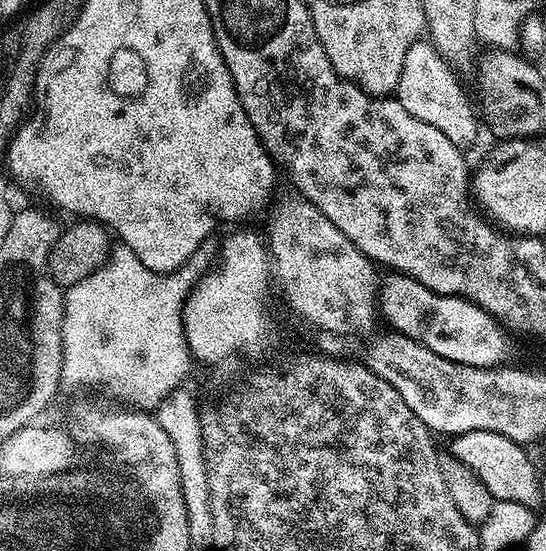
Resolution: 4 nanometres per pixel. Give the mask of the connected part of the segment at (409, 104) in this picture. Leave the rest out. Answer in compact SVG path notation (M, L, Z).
M418 40L407 50L395 96L409 114L438 128L457 147L468 148L476 140L481 122L474 103L472 106L454 74L431 43Z

